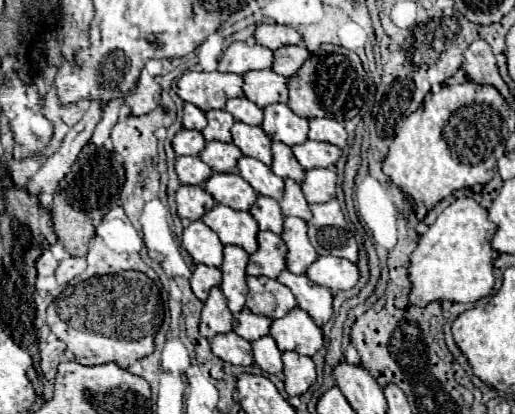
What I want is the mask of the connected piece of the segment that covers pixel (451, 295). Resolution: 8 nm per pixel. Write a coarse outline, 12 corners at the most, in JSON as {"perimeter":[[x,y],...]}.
{"perimeter":[[456,198],[408,260],[410,304],[494,288],[496,225]]}

